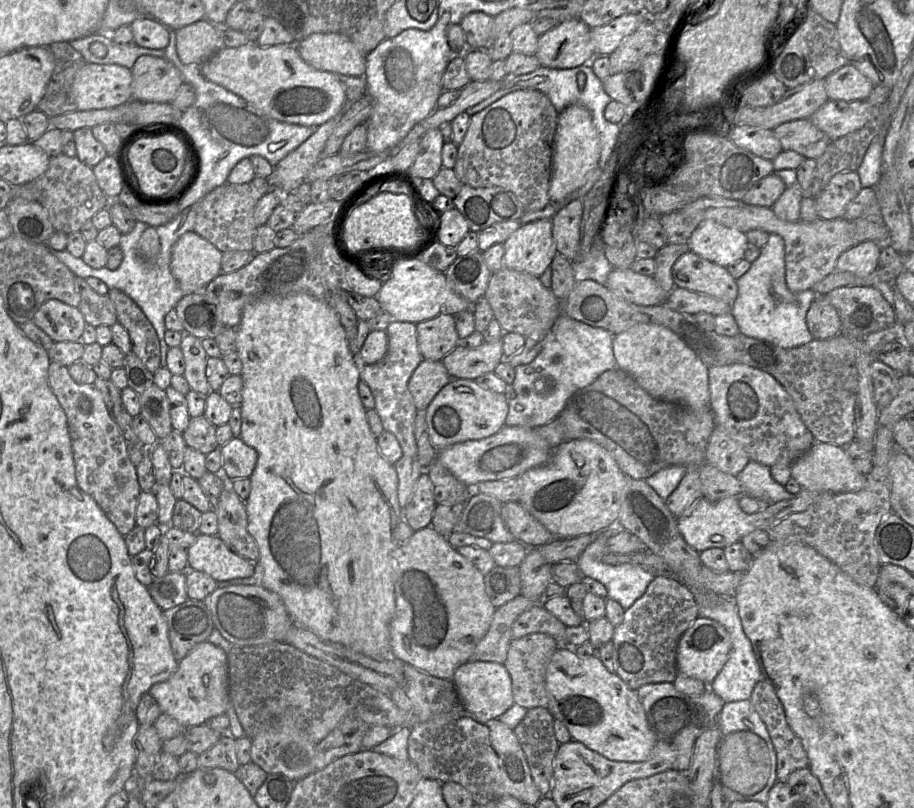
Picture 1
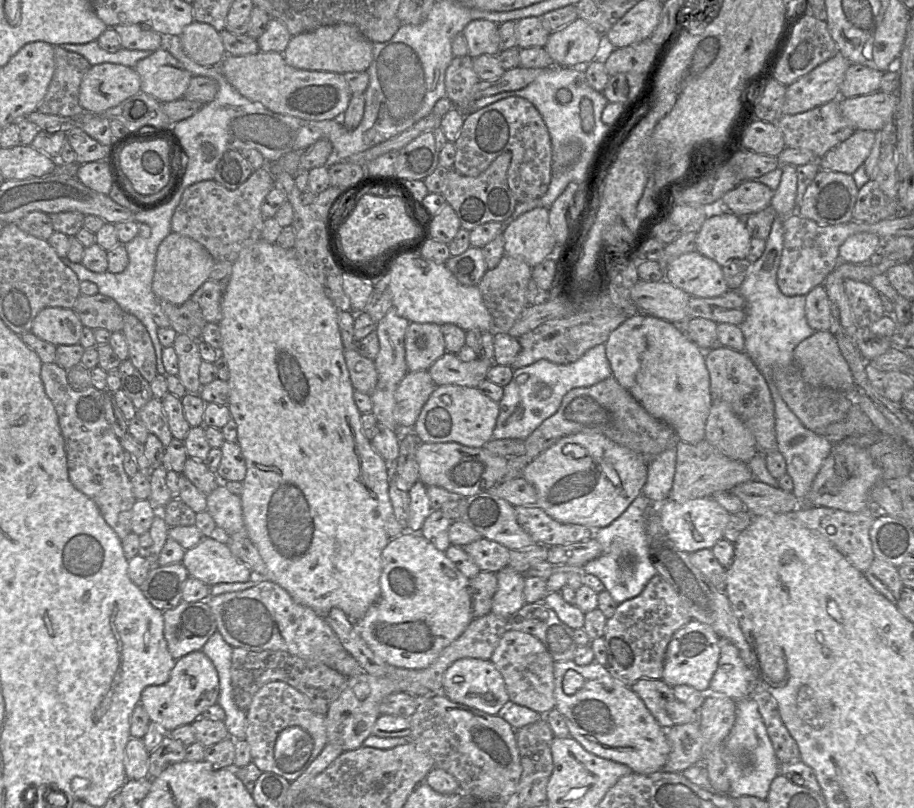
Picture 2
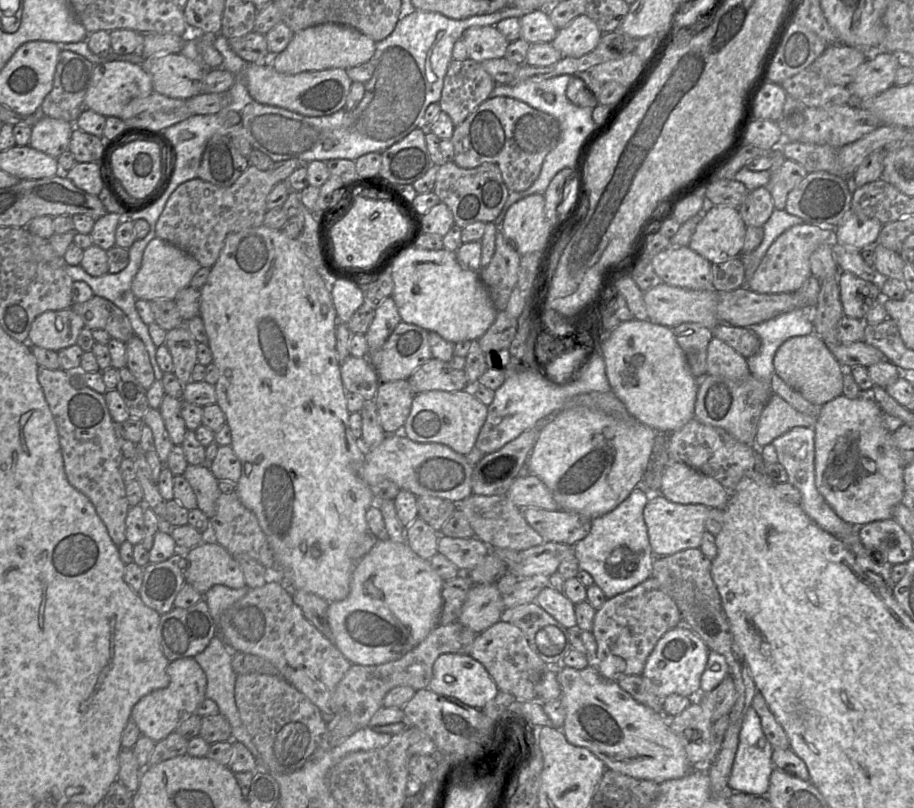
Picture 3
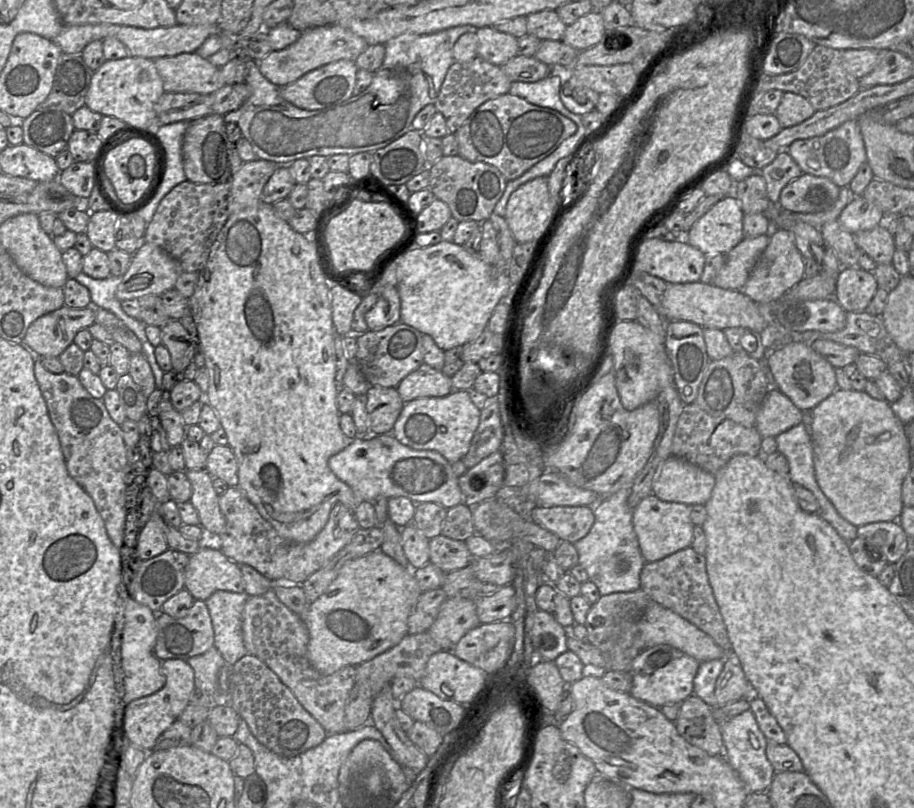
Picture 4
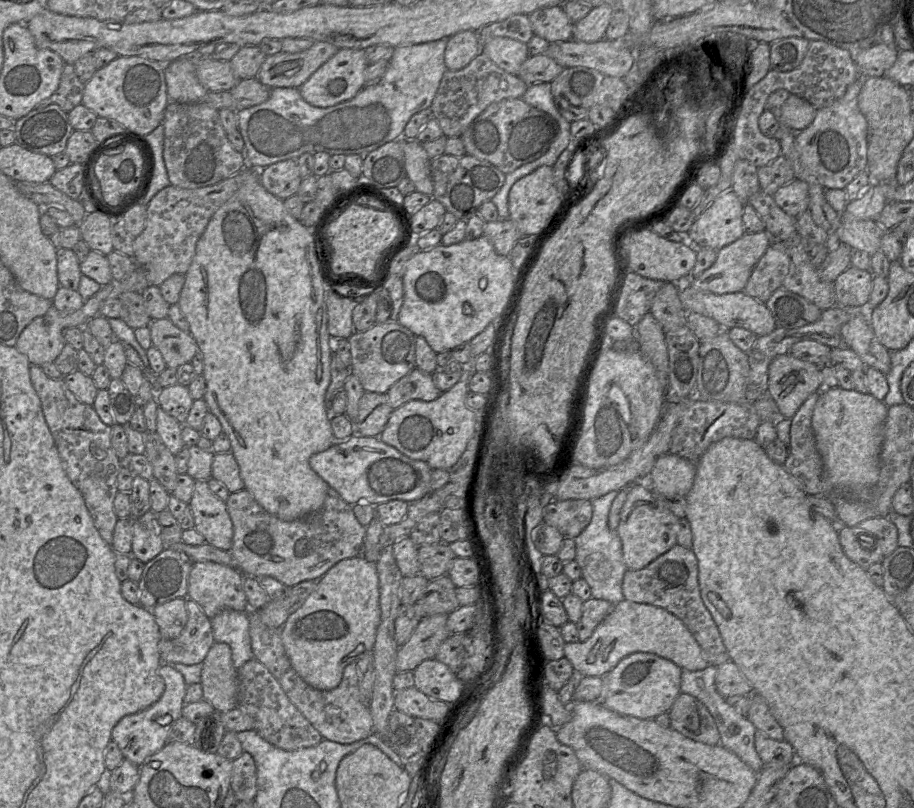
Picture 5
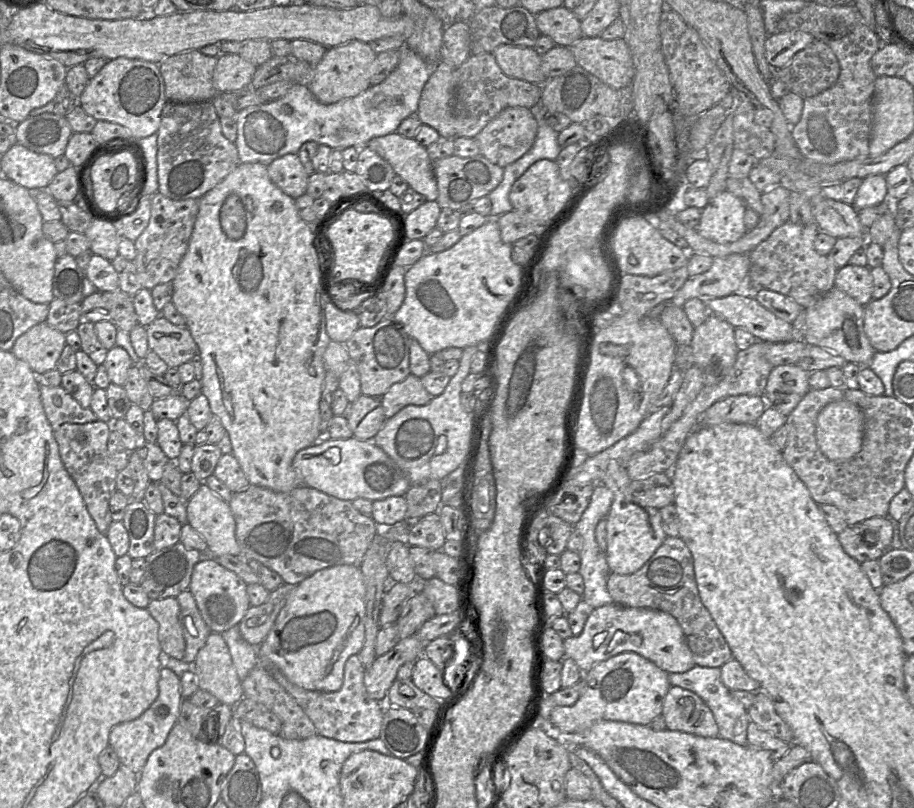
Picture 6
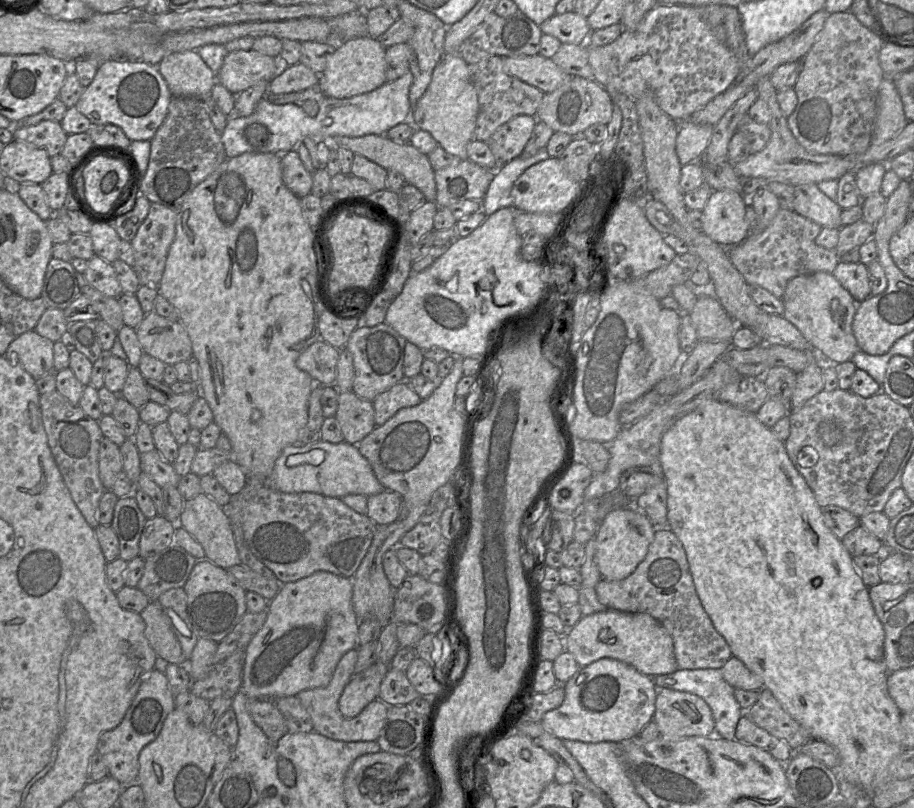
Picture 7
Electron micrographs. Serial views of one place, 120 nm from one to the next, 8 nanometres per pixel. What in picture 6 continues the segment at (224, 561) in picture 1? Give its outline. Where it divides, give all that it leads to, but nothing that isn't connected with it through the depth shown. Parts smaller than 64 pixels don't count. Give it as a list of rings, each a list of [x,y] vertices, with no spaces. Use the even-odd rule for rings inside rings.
[[[203,556],[195,564],[188,590],[202,619],[213,633],[221,634],[238,625],[251,606],[247,584],[237,574],[219,565],[212,556]]]

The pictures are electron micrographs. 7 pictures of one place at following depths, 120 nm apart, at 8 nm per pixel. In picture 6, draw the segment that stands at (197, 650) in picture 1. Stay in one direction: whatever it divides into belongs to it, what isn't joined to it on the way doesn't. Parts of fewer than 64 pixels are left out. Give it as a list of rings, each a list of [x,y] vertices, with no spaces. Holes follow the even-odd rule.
[[[162,666],[158,682],[159,694],[151,706],[137,719],[115,725],[109,734],[109,746],[113,748],[120,766],[139,774],[152,751],[164,745],[171,729],[177,723],[181,703],[180,678],[171,669]]]

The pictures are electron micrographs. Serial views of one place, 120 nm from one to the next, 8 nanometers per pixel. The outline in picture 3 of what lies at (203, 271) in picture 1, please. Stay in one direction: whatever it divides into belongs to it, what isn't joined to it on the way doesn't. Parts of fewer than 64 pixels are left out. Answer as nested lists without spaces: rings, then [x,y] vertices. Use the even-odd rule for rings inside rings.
[[[155,237],[144,250],[141,266],[132,281],[132,292],[139,300],[174,300],[179,291],[189,287],[200,268],[201,265],[194,257],[166,240]]]

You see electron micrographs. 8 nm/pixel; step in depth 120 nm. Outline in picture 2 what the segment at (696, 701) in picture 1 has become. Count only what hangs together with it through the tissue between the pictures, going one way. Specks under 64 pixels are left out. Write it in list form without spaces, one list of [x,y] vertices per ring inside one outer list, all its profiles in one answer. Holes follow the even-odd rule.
[[[640,679],[630,688],[665,730],[675,725],[699,721],[698,711],[678,701],[672,687],[663,680]]]

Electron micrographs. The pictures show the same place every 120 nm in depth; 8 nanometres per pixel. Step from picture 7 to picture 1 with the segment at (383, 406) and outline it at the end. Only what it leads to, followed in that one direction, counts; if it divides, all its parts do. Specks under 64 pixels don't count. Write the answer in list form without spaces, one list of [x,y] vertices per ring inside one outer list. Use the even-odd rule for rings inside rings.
[[[502,338],[470,349],[455,347],[441,361],[452,379],[471,379],[493,372],[505,359]]]

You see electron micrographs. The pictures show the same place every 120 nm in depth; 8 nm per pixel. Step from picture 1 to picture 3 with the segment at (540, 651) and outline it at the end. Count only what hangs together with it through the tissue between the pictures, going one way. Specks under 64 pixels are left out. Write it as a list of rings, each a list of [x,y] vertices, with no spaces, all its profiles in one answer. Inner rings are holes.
[[[500,620],[479,633],[469,656],[486,668],[499,691],[513,695],[517,702],[538,700],[536,684],[550,666],[531,649],[524,633],[515,625]]]

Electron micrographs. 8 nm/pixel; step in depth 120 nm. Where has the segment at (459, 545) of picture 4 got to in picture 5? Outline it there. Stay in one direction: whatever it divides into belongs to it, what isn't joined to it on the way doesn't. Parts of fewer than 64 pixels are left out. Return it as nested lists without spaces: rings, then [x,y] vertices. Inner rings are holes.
[[[443,541],[419,546],[418,561],[420,564],[420,574],[429,581],[447,575],[450,564],[455,557],[449,544]]]

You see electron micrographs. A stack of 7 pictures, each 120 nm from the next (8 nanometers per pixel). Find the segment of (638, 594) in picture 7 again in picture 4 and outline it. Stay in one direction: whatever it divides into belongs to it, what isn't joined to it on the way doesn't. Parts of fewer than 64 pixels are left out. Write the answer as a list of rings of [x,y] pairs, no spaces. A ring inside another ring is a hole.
[[[687,547],[661,560],[647,562],[640,573],[640,589],[649,596],[651,601],[692,623],[711,637],[726,653],[730,653],[731,644],[709,584],[704,555],[697,553],[692,547]]]

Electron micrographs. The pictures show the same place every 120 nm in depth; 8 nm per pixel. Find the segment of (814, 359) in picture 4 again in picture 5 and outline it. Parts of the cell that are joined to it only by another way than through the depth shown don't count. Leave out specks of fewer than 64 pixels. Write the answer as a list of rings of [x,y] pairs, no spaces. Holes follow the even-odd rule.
[[[791,356],[775,357],[768,368],[768,390],[783,418],[792,418],[814,392],[822,391],[818,366]]]

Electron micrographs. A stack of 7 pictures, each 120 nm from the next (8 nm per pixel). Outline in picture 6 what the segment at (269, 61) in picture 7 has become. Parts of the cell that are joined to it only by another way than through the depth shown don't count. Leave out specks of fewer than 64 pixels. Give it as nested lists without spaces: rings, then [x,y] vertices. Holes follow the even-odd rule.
[[[221,53],[213,74],[213,84],[218,93],[233,92],[250,86],[257,66],[239,54]]]

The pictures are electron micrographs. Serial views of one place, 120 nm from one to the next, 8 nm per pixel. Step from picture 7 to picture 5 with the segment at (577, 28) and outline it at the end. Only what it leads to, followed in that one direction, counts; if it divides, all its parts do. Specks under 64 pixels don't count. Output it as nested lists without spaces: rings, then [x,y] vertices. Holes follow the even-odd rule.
[[[562,5],[537,9],[529,14],[529,20],[534,35],[549,43],[573,39],[575,23],[568,18]]]

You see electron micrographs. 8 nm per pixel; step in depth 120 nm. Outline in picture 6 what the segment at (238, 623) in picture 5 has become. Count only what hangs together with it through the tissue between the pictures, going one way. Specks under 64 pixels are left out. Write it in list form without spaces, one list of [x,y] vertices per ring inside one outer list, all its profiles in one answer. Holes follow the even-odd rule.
[[[238,625],[221,633],[221,636],[229,648],[237,675],[243,681],[259,664],[258,646],[253,646],[242,638]]]

